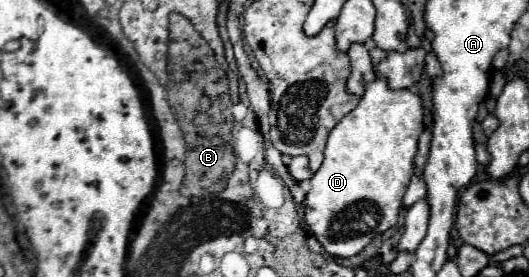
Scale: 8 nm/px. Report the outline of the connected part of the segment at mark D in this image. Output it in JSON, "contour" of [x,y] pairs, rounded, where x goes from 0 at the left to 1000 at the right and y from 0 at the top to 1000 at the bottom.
{"contour":[[[713,278],[694,307],[682,372],[656,408],[626,473],[614,581],[588,646],[588,682],[577,718],[577,805],[611,899],[629,928],[675,921],[690,884],[739,827],[758,762],[758,718],[781,639],[781,567],[788,552],[788,502],[800,480],[800,357],[781,321],[743,329],[728,285]]]}

